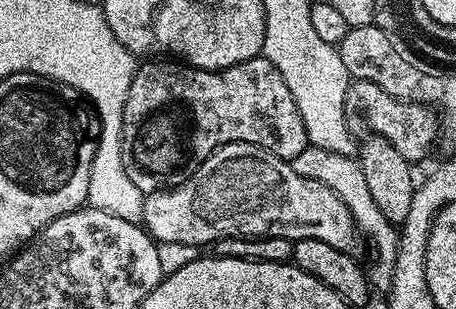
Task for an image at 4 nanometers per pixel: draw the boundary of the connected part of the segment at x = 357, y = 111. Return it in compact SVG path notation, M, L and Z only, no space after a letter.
M351 80L348 83L345 90L345 114L348 121L360 120L368 124L374 135L385 138L408 162L425 159L435 140L435 132L437 136L437 112L434 107L393 98L393 94L385 94L381 86L373 86L373 82Z

